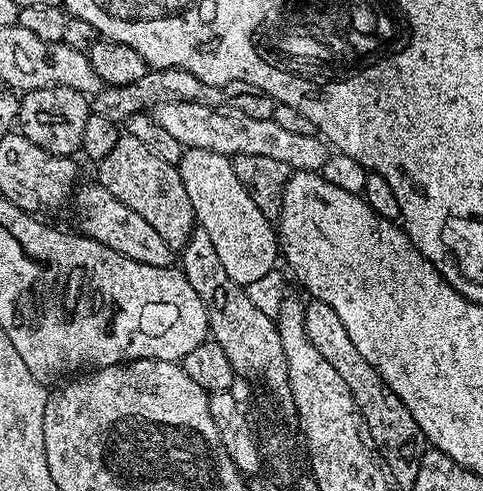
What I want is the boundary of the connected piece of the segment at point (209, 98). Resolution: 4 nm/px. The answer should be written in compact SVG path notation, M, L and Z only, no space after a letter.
M153 68L138 82L126 86L104 86L90 100L91 115L98 118L110 118L123 122L127 116L135 112L154 110L166 102L198 102L199 104L223 104L224 90L218 84L204 84L202 78L190 74L181 68Z

